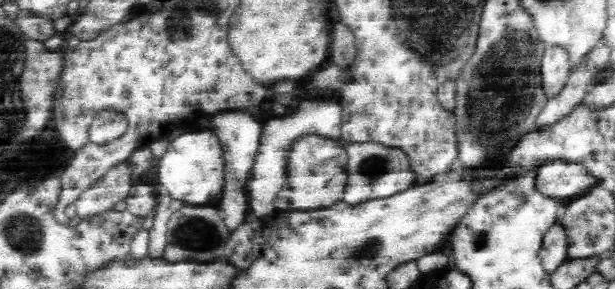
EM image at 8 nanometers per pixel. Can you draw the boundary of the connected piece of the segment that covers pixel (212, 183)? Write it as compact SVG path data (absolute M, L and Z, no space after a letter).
M207 128L181 130L169 138L169 143L164 155L158 159L157 183L166 189L172 200L186 201L188 205L216 205L224 183L225 166L224 150L216 132Z

